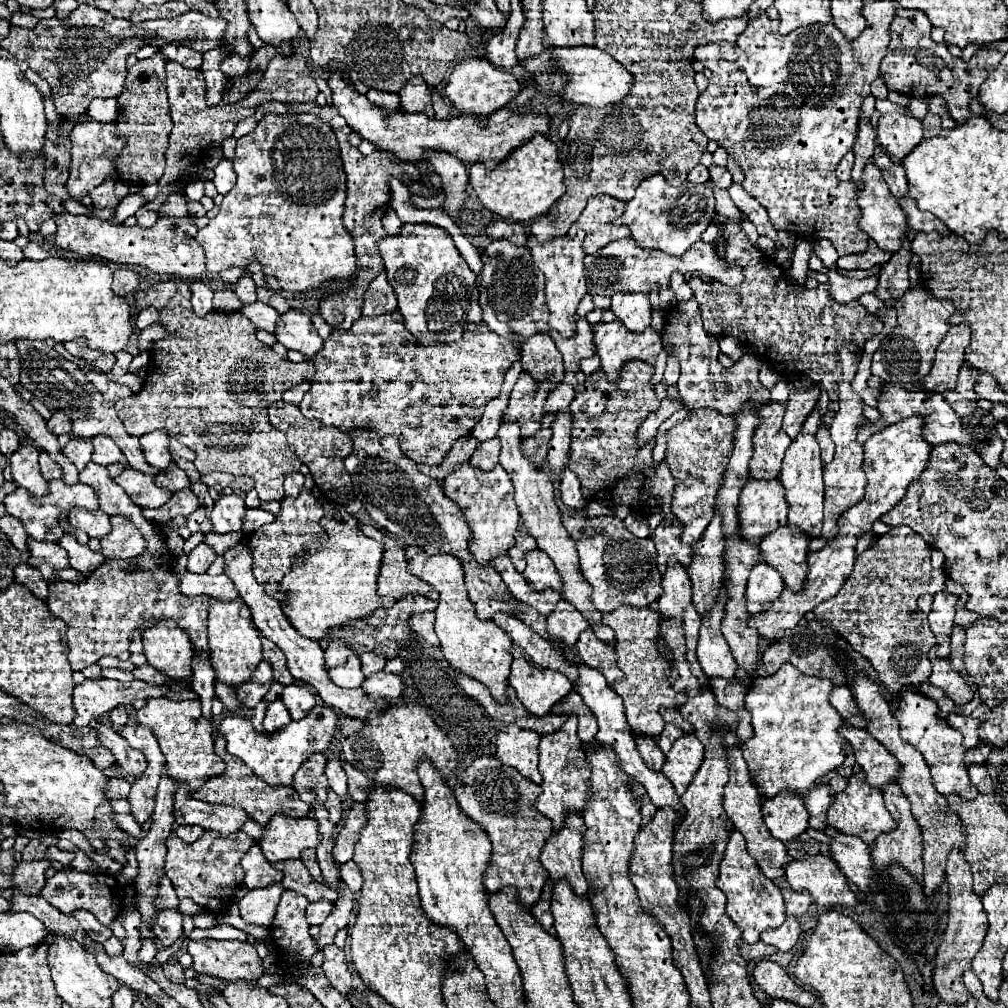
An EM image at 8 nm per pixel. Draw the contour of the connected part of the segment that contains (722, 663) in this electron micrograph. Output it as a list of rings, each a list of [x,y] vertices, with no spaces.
[[[726,579],[718,593],[716,605],[702,617],[700,639],[698,639],[698,661],[708,677],[734,679],[736,661],[720,631],[720,623],[724,619],[724,607],[726,607]]]

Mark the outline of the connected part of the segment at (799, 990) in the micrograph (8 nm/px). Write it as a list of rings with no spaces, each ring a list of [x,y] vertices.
[[[760,961],[752,975],[754,975],[754,981],[760,985],[760,989],[774,999],[776,997],[786,999],[786,1001],[792,1001],[800,1007],[810,1007],[814,1003],[814,993],[806,991],[804,987],[794,983],[788,977],[786,969],[782,969],[778,963]]]

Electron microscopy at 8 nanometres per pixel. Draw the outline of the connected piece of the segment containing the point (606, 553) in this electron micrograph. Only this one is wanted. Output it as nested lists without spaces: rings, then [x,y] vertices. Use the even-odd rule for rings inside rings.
[[[614,515],[606,517],[562,517],[566,531],[576,543],[580,555],[580,569],[584,579],[592,585],[592,601],[600,613],[610,613],[620,605],[648,607],[662,595],[662,575],[656,567],[656,547],[650,537],[634,537]]]

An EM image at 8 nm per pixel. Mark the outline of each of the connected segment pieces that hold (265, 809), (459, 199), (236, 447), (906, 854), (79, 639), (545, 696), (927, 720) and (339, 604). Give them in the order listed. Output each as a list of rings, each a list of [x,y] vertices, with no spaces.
[[[222,735],[216,737],[216,753],[220,753],[222,761],[226,763],[226,771],[220,777],[212,777],[206,781],[206,785],[194,793],[194,799],[202,799],[206,803],[224,803],[224,805],[238,805],[242,807],[250,819],[254,819],[260,825],[266,825],[270,817],[274,815],[288,815],[288,817],[306,817],[310,811],[310,805],[304,803],[298,793],[292,787],[270,787],[268,783],[262,783],[238,757],[232,757],[226,751],[226,739]]]
[[[430,151],[428,161],[436,169],[436,173],[440,175],[440,179],[444,183],[442,191],[446,193],[446,201],[444,201],[442,209],[458,225],[460,213],[464,209],[464,191],[468,185],[466,167],[456,157],[452,157],[450,153],[440,153],[440,151]]]
[[[182,279],[154,283],[150,289],[138,291],[134,311],[140,313],[148,307],[160,311],[158,323],[166,329],[166,337],[154,341],[148,351],[150,361],[142,391],[114,403],[126,431],[140,437],[150,429],[166,429],[174,439],[196,453],[194,465],[202,475],[210,471],[246,475],[256,481],[256,491],[262,501],[280,501],[284,497],[284,477],[298,471],[302,463],[288,447],[286,435],[270,425],[266,411],[274,401],[280,401],[292,385],[298,385],[304,377],[314,377],[314,365],[310,361],[284,361],[272,347],[256,339],[254,325],[238,311],[210,311],[206,317],[198,317],[190,305],[190,289]]]
[[[888,783],[884,789],[884,801],[886,801],[886,807],[892,815],[892,819],[896,821],[896,829],[890,831],[890,833],[882,833],[874,847],[872,847],[872,859],[874,859],[874,867],[878,871],[884,871],[888,865],[892,863],[898,863],[902,867],[906,867],[914,879],[922,881],[922,871],[924,871],[924,865],[922,865],[922,831],[918,829],[918,823],[914,821],[912,813],[910,813],[910,803],[908,799],[902,795],[898,783]]]
[[[88,463],[80,471],[80,481],[94,487],[98,491],[100,509],[108,515],[124,515],[128,517],[144,535],[146,539],[146,551],[144,555],[132,559],[140,565],[136,573],[126,571],[128,561],[104,561],[98,569],[94,569],[86,581],[73,584],[68,581],[56,581],[50,585],[48,593],[48,609],[52,615],[60,617],[68,625],[66,643],[68,643],[68,661],[72,665],[72,671],[82,671],[84,667],[96,663],[104,655],[118,655],[122,651],[128,651],[130,637],[140,635],[146,627],[158,623],[162,617],[168,617],[176,621],[188,635],[196,649],[208,647],[208,595],[198,597],[184,597],[178,591],[178,575],[172,571],[170,563],[170,551],[166,547],[166,541],[156,533],[154,525],[144,519],[142,509],[134,503],[130,503],[128,495],[118,487],[110,475],[108,469],[96,463]]]
[[[514,645],[508,683],[514,687],[520,703],[534,715],[548,715],[552,705],[572,691],[572,683],[558,671],[542,669],[528,661],[528,655]]]
[[[906,689],[900,697],[900,703],[898,703],[896,711],[894,711],[894,717],[899,723],[901,738],[914,745],[926,759],[938,793],[942,793],[944,797],[948,797],[950,793],[956,793],[962,799],[974,799],[978,795],[976,787],[968,779],[968,769],[966,769],[966,763],[964,763],[964,753],[966,751],[962,747],[962,733],[954,731],[946,723],[946,719],[942,719],[938,715],[936,701],[922,695],[920,691]]]
[[[326,511],[326,515],[320,519],[320,527],[328,535],[326,545],[316,545],[314,549],[308,549],[308,557],[304,561],[302,561],[302,557],[296,557],[290,573],[286,577],[282,577],[282,583],[280,583],[280,591],[286,595],[286,599],[280,603],[284,615],[288,617],[290,625],[296,631],[300,631],[304,637],[310,637],[316,643],[326,641],[330,629],[344,627],[350,621],[364,619],[364,617],[372,615],[376,609],[388,609],[396,603],[390,597],[376,595],[376,577],[378,577],[384,547],[378,545],[378,541],[366,537],[358,529],[356,519],[344,511]]]

